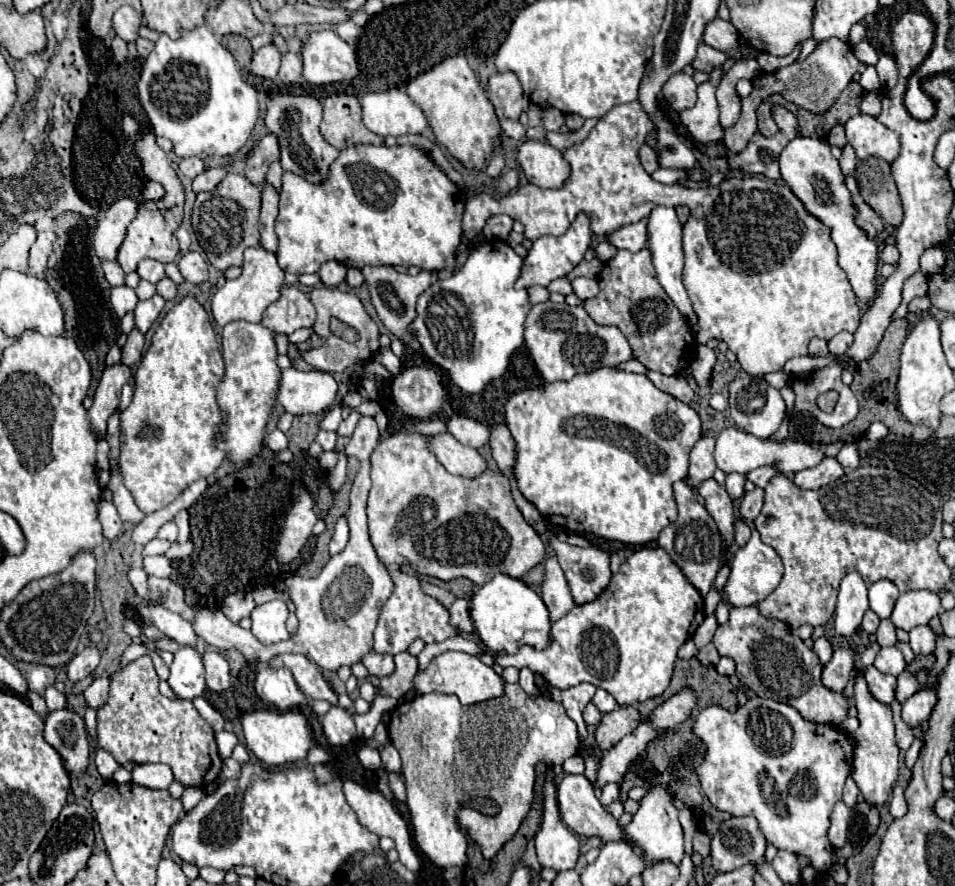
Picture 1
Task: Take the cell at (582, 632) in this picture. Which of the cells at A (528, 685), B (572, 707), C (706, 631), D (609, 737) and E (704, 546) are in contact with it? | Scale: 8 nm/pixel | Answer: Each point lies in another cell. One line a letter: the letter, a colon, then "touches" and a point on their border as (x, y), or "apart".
A: touches (528, 669)
B: touches (580, 683)
C: touches (698, 626)
D: touches (627, 705)
E: touches (681, 570)

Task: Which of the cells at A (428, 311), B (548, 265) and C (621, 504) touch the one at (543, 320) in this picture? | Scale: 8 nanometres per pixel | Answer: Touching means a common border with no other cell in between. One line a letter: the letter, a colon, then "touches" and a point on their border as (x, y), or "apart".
A: touches (524, 326)
B: apart
C: touches (578, 374)

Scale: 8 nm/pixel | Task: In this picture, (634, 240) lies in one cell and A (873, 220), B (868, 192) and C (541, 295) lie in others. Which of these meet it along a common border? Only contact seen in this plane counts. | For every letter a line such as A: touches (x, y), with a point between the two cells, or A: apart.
A: apart
B: apart
C: apart

